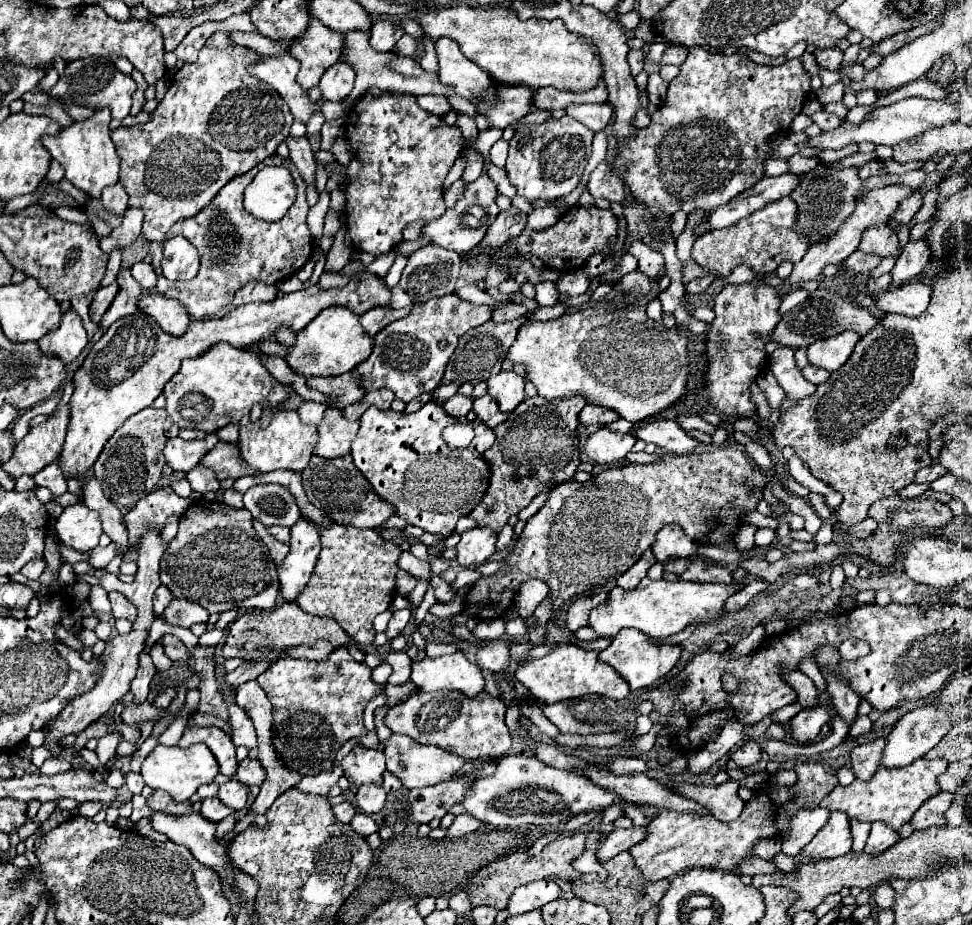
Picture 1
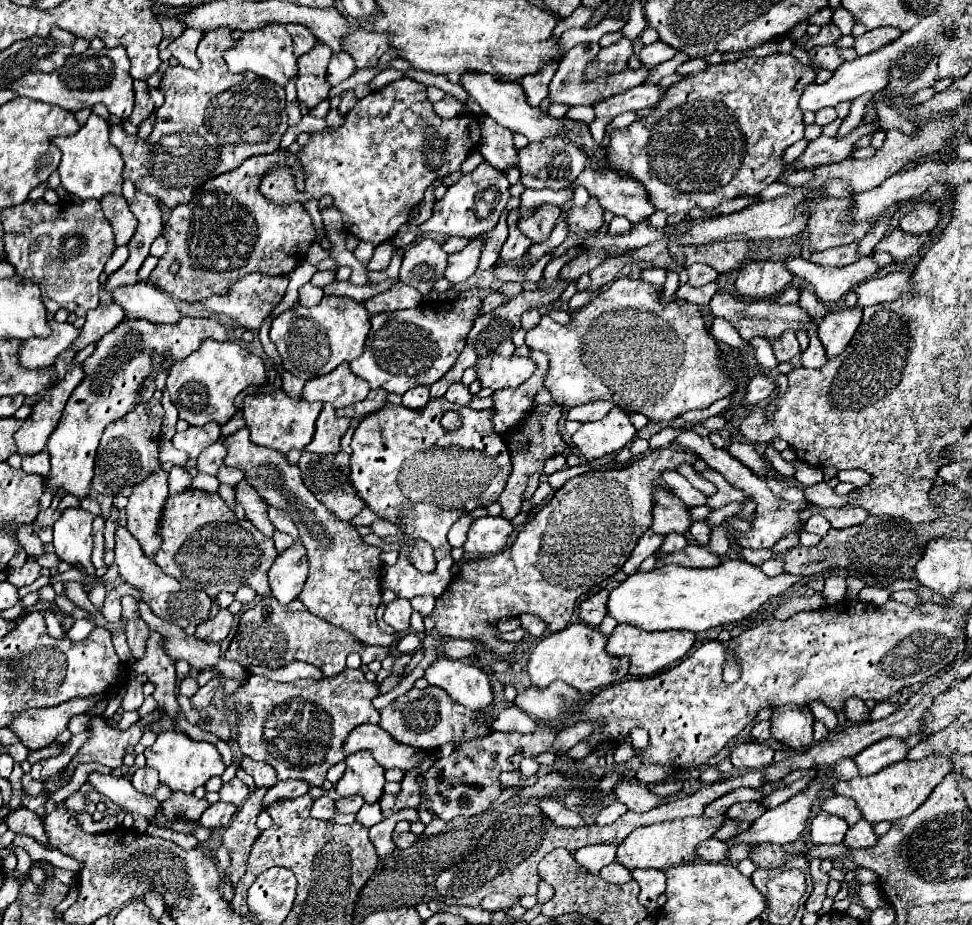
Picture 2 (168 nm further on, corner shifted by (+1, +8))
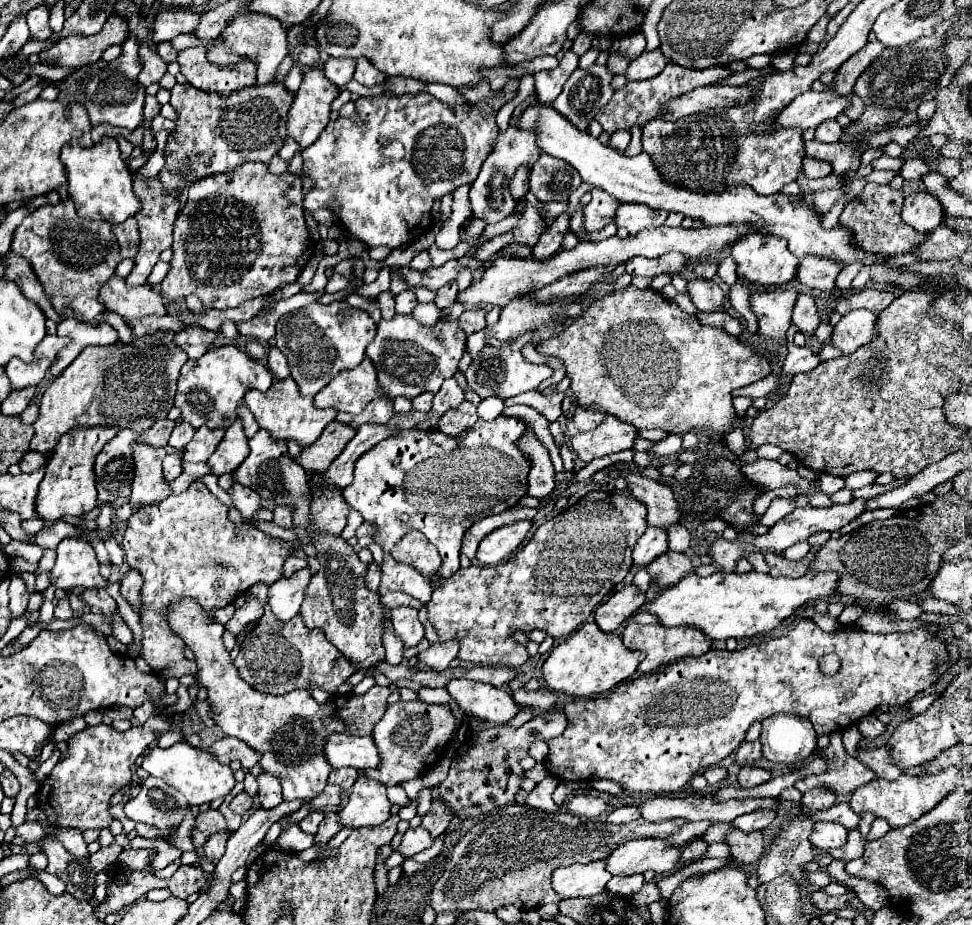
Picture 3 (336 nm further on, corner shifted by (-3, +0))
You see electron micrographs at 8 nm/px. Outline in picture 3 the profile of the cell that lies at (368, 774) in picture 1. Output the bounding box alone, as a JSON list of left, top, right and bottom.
[339,776,391,828]

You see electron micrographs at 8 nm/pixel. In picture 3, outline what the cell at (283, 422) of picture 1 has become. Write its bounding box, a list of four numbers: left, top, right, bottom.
[243,378,337,446]

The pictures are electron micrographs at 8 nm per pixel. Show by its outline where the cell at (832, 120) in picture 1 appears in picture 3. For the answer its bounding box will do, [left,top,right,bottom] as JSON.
[815,120,843,142]

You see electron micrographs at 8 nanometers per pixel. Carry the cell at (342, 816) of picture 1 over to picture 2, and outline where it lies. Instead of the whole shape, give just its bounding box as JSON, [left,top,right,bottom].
[311,796,337,820]

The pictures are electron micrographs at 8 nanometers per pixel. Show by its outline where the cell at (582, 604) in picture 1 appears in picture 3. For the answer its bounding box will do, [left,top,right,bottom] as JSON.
[595,586,645,632]

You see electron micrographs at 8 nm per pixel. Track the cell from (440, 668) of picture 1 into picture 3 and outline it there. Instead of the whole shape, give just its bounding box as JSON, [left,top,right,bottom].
[447,680,521,724]

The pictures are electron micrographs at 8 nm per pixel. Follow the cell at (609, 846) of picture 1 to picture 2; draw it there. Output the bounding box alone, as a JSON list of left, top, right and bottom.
[575,844,617,874]

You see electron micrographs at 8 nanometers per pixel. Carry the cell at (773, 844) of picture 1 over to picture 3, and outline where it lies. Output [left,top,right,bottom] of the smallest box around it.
[701,822,733,844]

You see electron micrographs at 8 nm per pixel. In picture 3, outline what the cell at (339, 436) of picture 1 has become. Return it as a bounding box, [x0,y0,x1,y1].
[295,420,357,472]

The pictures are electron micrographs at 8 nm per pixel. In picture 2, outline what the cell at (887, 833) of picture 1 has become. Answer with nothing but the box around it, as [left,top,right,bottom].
[843,818,879,848]

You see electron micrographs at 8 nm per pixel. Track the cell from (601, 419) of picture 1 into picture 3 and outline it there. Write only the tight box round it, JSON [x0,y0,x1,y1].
[573,406,605,432]

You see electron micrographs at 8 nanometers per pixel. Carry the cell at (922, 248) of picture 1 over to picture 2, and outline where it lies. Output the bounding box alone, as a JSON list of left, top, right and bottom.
[901,202,939,236]

